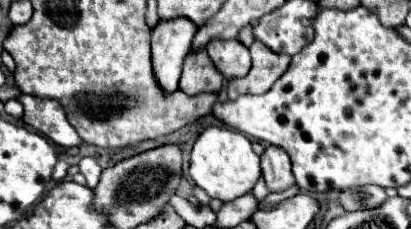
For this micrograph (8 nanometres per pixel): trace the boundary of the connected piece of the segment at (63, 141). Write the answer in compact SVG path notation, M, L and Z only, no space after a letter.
M18 95L18 101L24 105L22 121L36 127L44 135L48 135L56 145L62 147L80 147L84 141L78 137L74 127L68 123L62 105L54 99Z

